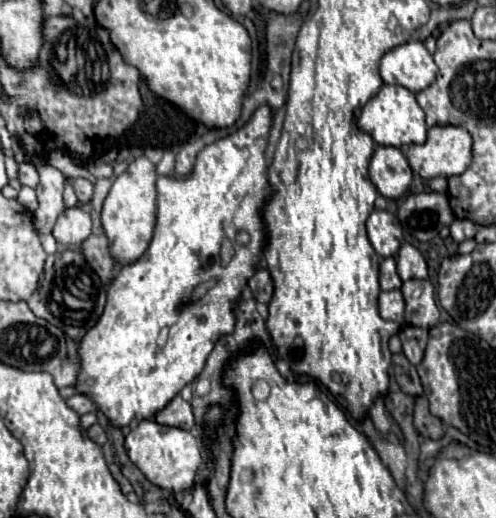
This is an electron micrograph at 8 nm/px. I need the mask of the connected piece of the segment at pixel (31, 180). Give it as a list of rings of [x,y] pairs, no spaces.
[[[21,162],[19,164],[19,182],[23,186],[29,186],[29,188],[35,188],[39,184],[39,174],[37,174],[37,170],[31,162]]]

